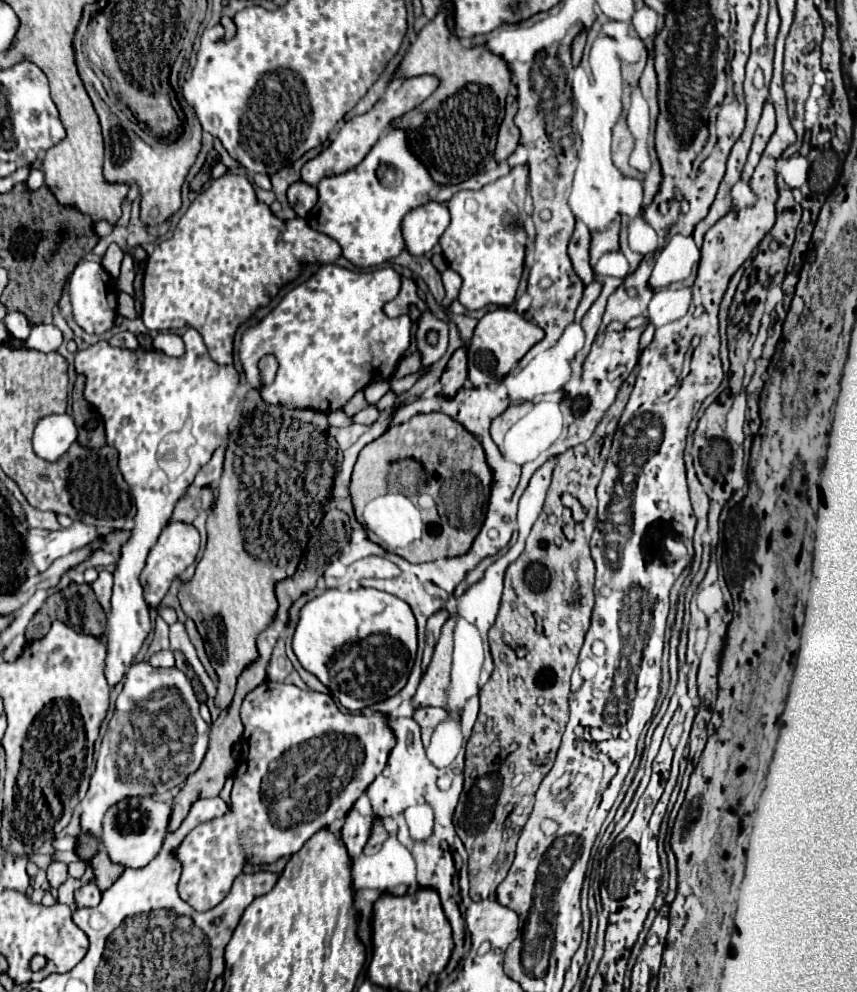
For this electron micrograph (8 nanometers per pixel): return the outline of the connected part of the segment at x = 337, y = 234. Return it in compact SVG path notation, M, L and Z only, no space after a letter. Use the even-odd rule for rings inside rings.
M388 130L356 168L324 178L318 184L320 198L306 222L312 230L334 238L342 248L342 256L352 264L360 268L378 266L390 258L396 258L404 250L400 222L408 210L430 200L428 192L432 186L434 182L428 178L428 170L424 170L420 160L408 150L404 130ZM382 164L394 168L398 174L390 186L384 186L376 176L376 170Z

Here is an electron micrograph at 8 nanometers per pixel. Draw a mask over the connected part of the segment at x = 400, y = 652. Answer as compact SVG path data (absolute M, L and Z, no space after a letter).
M376 588L326 590L302 606L292 650L304 670L314 674L344 708L356 712L386 700L404 688L416 658L416 620L412 618L410 606L388 592Z

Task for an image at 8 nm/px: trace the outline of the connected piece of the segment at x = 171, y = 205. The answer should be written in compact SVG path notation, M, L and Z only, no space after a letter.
M96 100L94 108L100 116L102 134L104 134L104 148L106 148L106 160L104 160L104 178L108 182L128 182L138 184L142 192L140 202L140 218L146 226L160 224L168 216L172 216L180 208L180 188L184 184L184 178L194 164L198 152L200 152L200 134L202 128L196 122L196 116L190 114L188 108L188 130L174 142L162 148L148 146L134 130L126 130L118 116L104 104L104 100Z

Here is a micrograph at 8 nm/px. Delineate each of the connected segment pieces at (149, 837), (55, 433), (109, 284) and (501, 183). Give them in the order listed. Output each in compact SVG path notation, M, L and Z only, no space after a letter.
M124 798L118 804L110 806L104 814L102 826L102 846L108 852L110 860L126 868L144 868L154 860L162 848L164 836L168 832L170 806L166 802L144 798Z
M64 412L44 416L40 418L34 430L34 452L44 460L54 462L56 458L60 458L60 454L64 454L70 448L70 444L77 440L77 436L78 430L70 414Z
M80 260L74 268L70 280L70 302L74 310L74 318L80 328L84 328L88 334L104 334L114 326L116 318L116 292L114 292L114 280L112 276L102 268L100 262L92 260Z
M516 166L496 182L490 182L480 190L462 190L448 200L450 224L440 236L440 248L448 268L462 276L458 302L468 310L480 310L490 304L514 304L526 254L526 194L528 168Z

